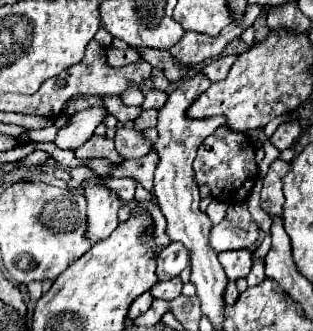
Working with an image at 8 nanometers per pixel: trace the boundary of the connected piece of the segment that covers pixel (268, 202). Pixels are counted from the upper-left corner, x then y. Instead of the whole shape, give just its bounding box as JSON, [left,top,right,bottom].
[262,159,290,215]

